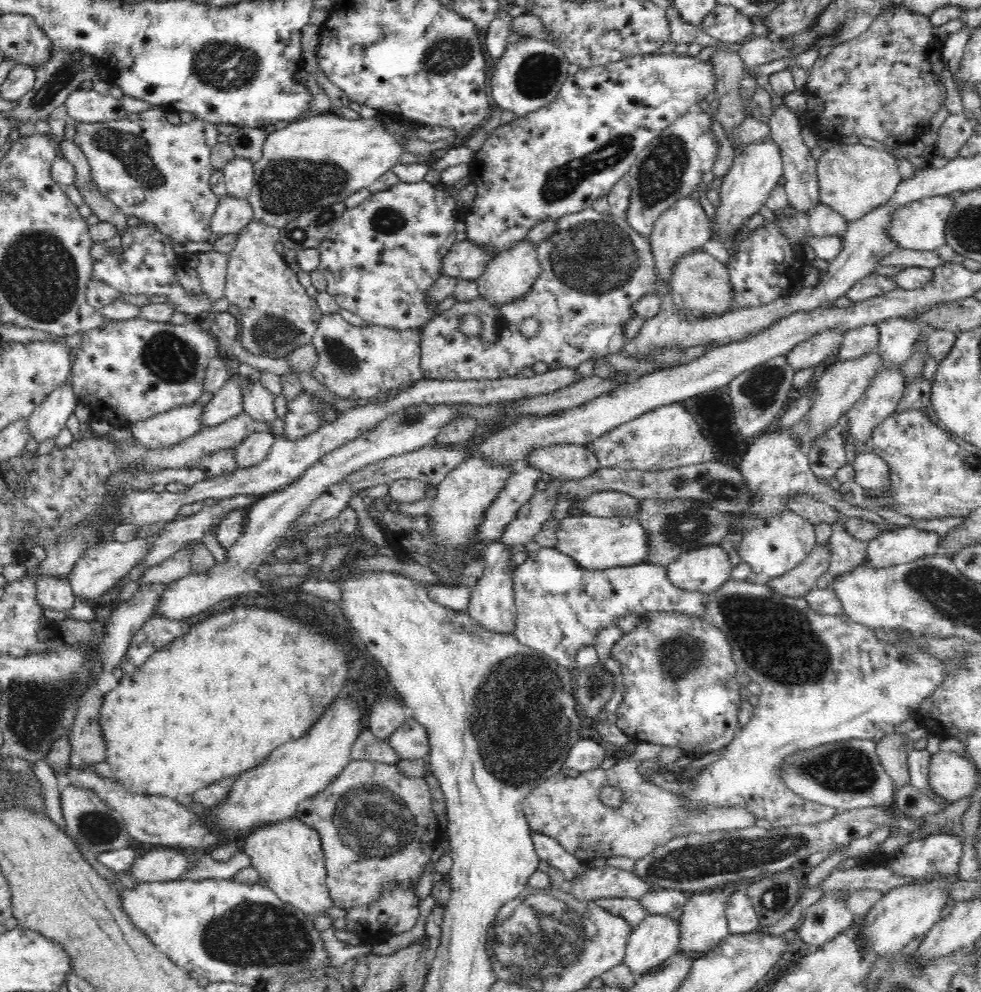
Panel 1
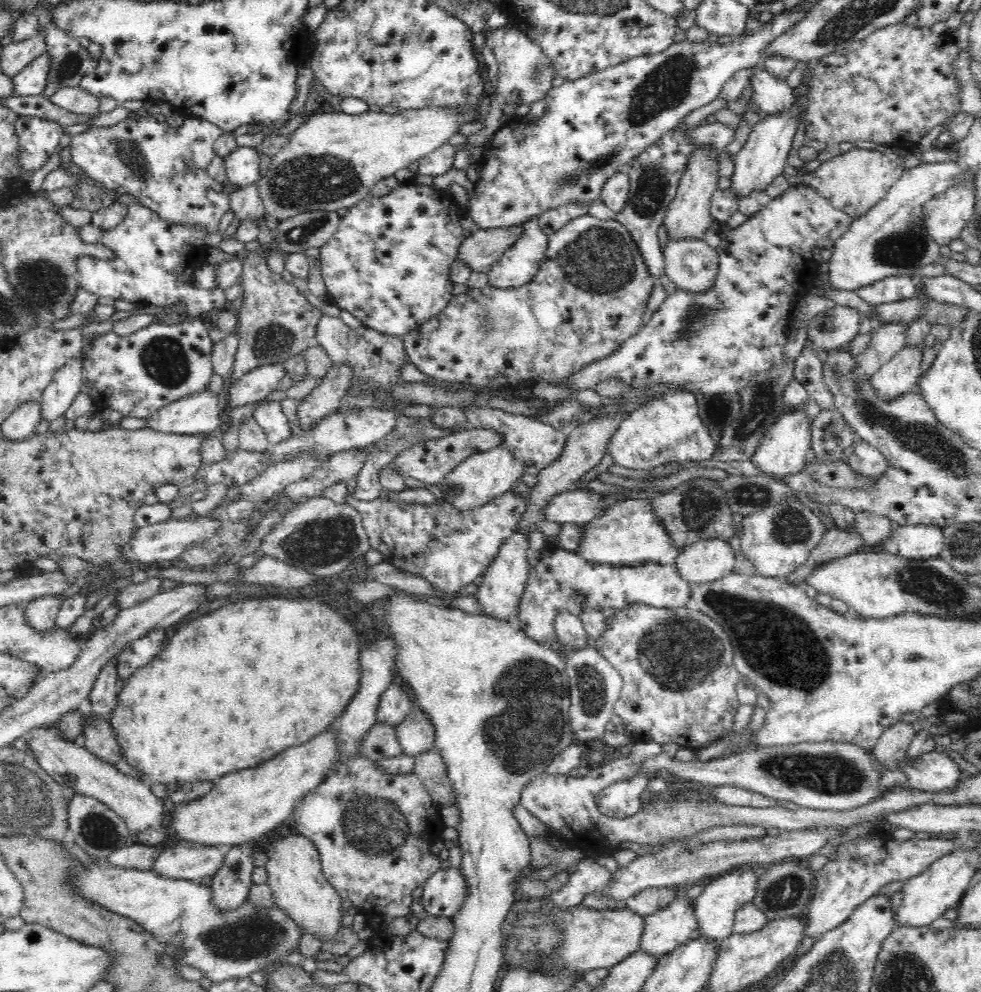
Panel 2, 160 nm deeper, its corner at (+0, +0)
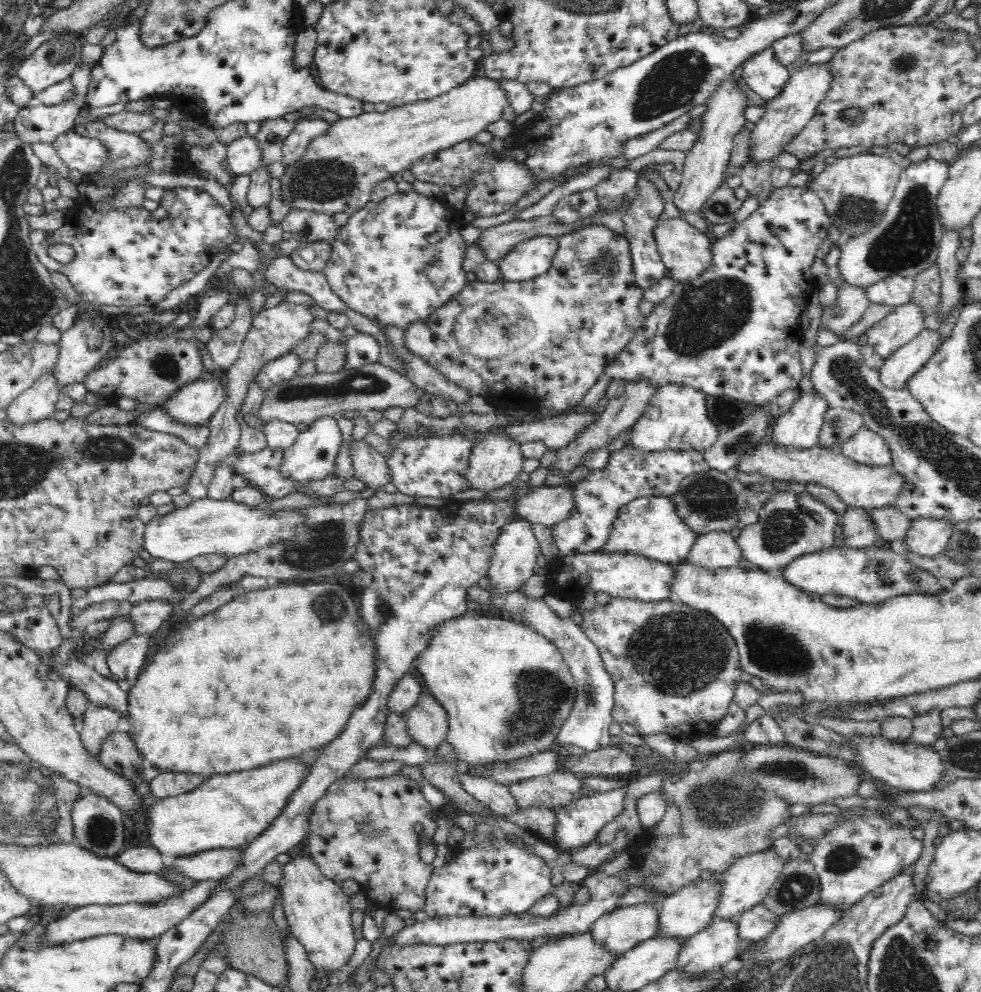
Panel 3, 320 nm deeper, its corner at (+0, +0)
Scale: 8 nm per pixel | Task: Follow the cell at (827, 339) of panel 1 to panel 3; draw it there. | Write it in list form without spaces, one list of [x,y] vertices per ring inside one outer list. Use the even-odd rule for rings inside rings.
[[[840,280],[837,283],[838,300],[823,309],[819,326],[832,330],[842,339],[846,330],[862,318],[871,302],[866,296],[865,288],[850,286]]]

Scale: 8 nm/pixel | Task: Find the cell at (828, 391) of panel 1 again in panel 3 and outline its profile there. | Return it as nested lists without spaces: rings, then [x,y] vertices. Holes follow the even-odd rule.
[[[911,301],[894,308],[884,320],[877,322],[865,332],[867,343],[886,360],[902,345],[916,338],[922,330],[924,318],[921,317],[919,306]]]

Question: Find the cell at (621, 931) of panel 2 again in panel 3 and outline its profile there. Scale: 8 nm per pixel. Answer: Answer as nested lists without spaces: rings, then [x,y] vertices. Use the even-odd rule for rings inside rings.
[[[652,904],[619,907],[590,926],[590,937],[594,945],[601,946],[612,957],[618,958],[657,936],[658,913],[659,908]]]

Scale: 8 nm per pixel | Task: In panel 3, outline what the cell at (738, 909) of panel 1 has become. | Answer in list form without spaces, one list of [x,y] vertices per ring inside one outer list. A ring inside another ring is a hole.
[[[764,904],[746,910],[737,920],[738,939],[741,941],[764,940],[770,936],[778,922],[778,917],[772,915]]]

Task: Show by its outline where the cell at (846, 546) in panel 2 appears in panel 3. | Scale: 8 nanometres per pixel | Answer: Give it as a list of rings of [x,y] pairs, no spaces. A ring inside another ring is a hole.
[[[849,507],[843,515],[840,516],[842,536],[842,546],[846,549],[864,549],[874,545],[880,545],[879,536],[873,530],[873,524],[867,517],[866,509]]]

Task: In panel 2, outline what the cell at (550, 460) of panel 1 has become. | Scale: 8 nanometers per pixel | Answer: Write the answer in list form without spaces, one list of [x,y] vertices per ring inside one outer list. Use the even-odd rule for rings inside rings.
[[[472,406],[470,409],[464,409],[464,412],[468,415],[471,428],[489,429],[494,433],[499,433],[502,437],[501,446],[508,450],[518,463],[522,463],[524,466],[536,466],[542,470],[552,466],[564,453],[568,431],[557,430],[545,422],[532,420],[526,416],[507,414],[500,410],[478,409],[477,406]]]

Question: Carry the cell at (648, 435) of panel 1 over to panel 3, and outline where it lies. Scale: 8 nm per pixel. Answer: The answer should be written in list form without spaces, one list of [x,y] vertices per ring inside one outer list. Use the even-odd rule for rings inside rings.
[[[668,384],[654,391],[652,400],[648,403],[645,414],[640,415],[638,422],[631,427],[628,447],[640,455],[648,455],[653,452],[664,451],[691,451],[704,453],[714,442],[718,440],[718,429],[708,418],[705,394],[689,386]]]

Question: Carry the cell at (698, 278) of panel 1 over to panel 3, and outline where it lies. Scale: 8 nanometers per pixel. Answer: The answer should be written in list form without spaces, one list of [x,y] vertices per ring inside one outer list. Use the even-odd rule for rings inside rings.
[[[682,217],[661,219],[660,225],[654,230],[657,247],[666,265],[670,278],[676,283],[694,281],[702,276],[712,264],[712,244],[710,238],[690,225]]]

